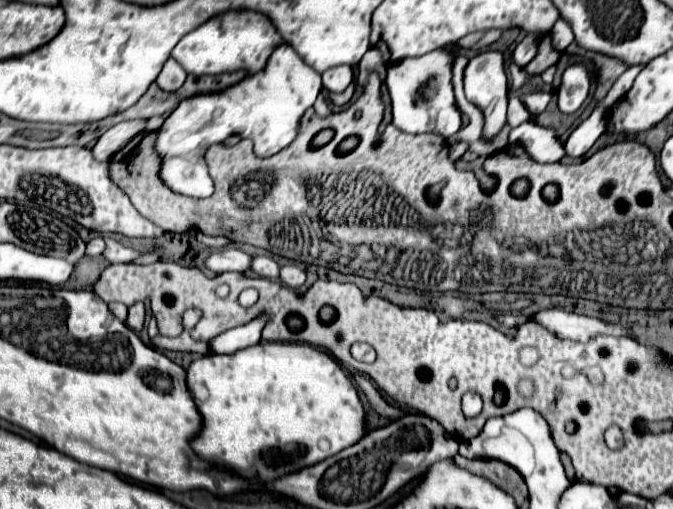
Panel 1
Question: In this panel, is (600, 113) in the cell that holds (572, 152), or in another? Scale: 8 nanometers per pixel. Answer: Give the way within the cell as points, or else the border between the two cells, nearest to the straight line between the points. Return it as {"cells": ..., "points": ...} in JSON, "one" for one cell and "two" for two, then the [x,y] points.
{"cells":"one","points":[[582,134]]}

